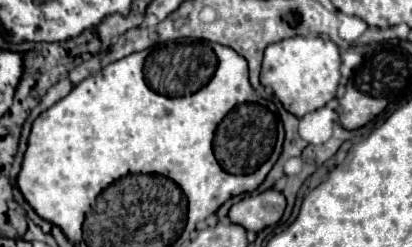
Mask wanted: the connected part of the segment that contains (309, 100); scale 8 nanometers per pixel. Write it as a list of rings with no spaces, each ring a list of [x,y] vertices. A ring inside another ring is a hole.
[[[285,38],[265,48],[263,68],[261,68],[261,84],[271,86],[281,104],[295,114],[297,118],[325,106],[331,98],[335,98],[339,86],[341,54],[339,46],[331,40],[323,38]]]

